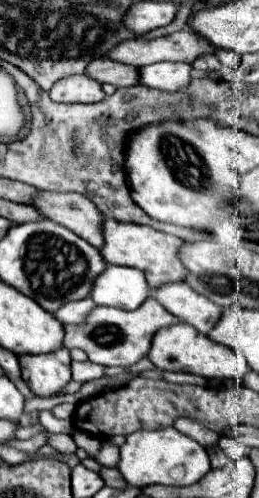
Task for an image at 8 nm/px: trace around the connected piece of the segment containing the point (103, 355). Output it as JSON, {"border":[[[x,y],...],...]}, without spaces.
{"border":[[[147,297],[135,311],[125,311],[117,307],[93,307],[93,311],[87,315],[87,319],[79,325],[63,325],[65,329],[65,339],[63,345],[67,349],[79,347],[89,355],[89,361],[105,365],[105,367],[115,367],[115,365],[133,365],[141,357],[147,355],[151,337],[157,333],[161,327],[169,327],[179,323],[177,317],[173,317],[161,303],[157,303],[153,297]]]}

